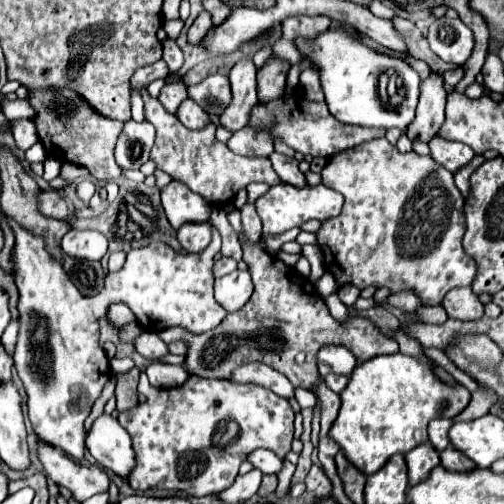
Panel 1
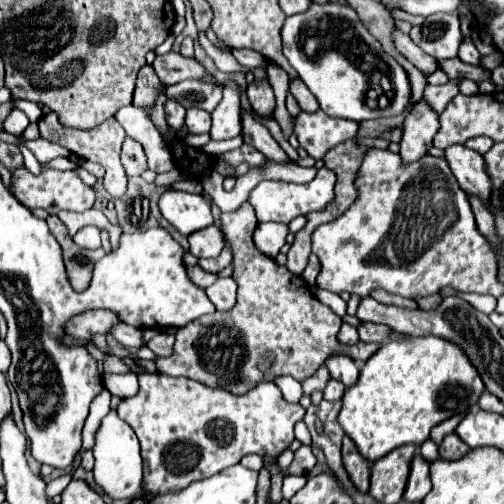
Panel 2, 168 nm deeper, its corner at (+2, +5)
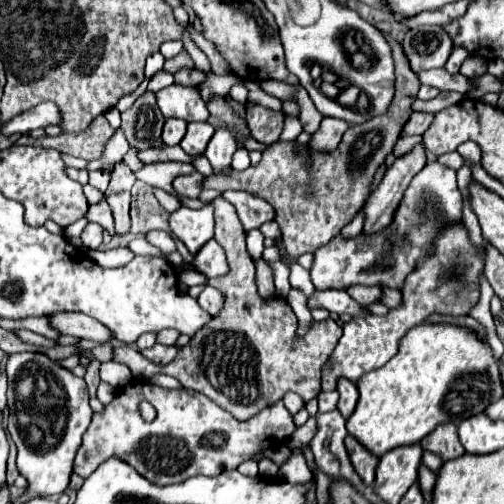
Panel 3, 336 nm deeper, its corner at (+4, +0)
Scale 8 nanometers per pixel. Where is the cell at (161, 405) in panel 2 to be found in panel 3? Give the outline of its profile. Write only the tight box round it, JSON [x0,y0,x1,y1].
[73,381,293,485]

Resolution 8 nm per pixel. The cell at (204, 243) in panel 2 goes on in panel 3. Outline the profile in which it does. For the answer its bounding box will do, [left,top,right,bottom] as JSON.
[195,239,229,279]

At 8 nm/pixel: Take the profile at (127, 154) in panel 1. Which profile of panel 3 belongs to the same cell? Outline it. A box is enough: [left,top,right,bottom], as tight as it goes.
[105,163,135,197]

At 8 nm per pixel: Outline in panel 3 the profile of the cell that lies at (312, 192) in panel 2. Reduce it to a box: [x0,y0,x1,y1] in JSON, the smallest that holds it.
[223,191,275,231]

